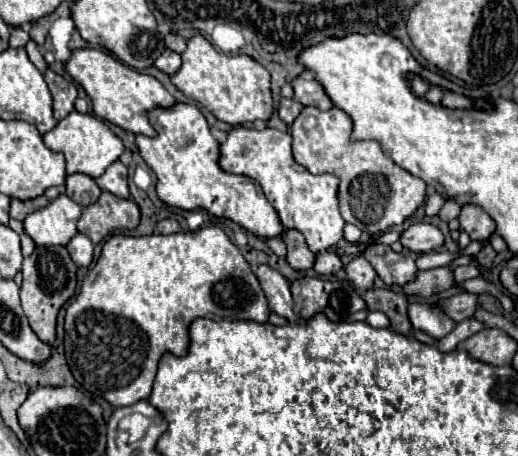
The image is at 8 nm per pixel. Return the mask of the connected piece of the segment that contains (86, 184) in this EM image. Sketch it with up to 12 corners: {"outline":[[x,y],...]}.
{"outline":[[82,173],[66,177],[66,193],[78,205],[100,197],[94,179]]}

